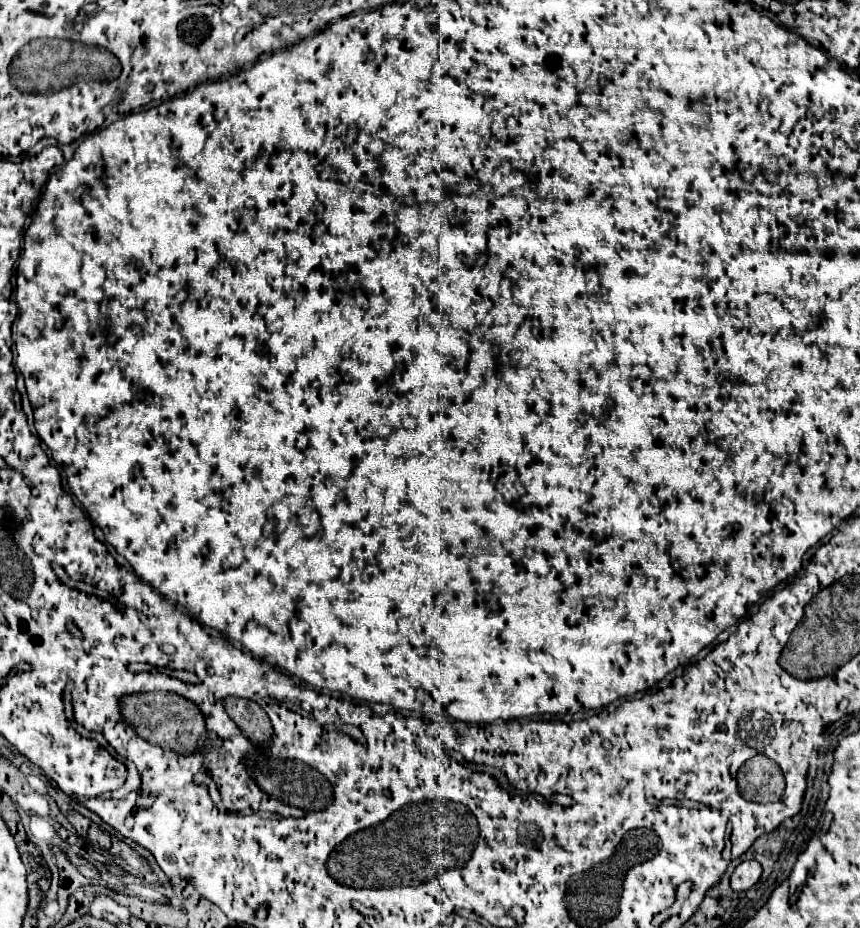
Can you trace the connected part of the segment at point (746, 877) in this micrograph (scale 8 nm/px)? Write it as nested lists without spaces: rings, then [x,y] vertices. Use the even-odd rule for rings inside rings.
[[[743,861],[735,867],[731,875],[731,889],[733,891],[745,891],[753,887],[761,877],[761,865],[757,861]]]

